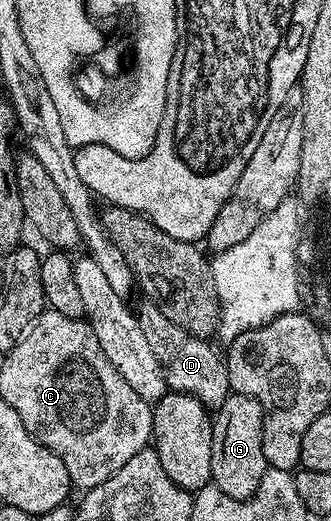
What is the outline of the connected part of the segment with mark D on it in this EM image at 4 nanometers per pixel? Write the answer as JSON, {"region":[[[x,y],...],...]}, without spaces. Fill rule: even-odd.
{"region":[[[141,300],[140,309],[135,310],[138,323],[142,327],[142,335],[146,335],[146,343],[154,350],[154,359],[164,372],[164,378],[169,390],[174,393],[185,393],[198,399],[209,410],[215,411],[222,407],[230,392],[230,379],[228,378],[228,362],[218,350],[212,346],[211,340],[190,335],[178,323],[166,319],[154,302]]]}

